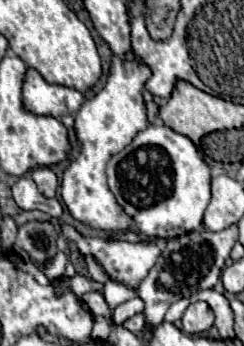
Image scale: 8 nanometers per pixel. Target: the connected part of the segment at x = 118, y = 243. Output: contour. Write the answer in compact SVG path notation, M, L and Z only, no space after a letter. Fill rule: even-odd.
M60 222L60 230L62 230L62 236L68 242L76 244L76 248L82 254L90 254L98 258L100 262L106 262L108 266L112 266L116 274L120 276L120 282L126 284L126 288L138 288L138 284L146 278L146 274L150 272L150 268L156 264L160 256L160 248L154 242L126 242L126 240L110 240L108 236L82 236L74 226L64 222Z

